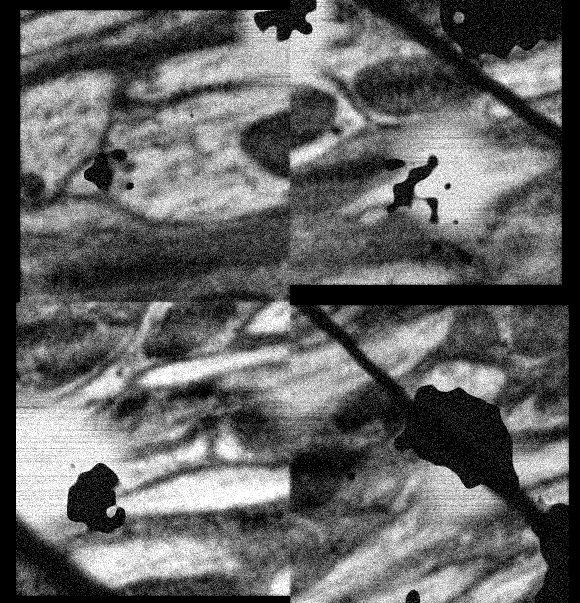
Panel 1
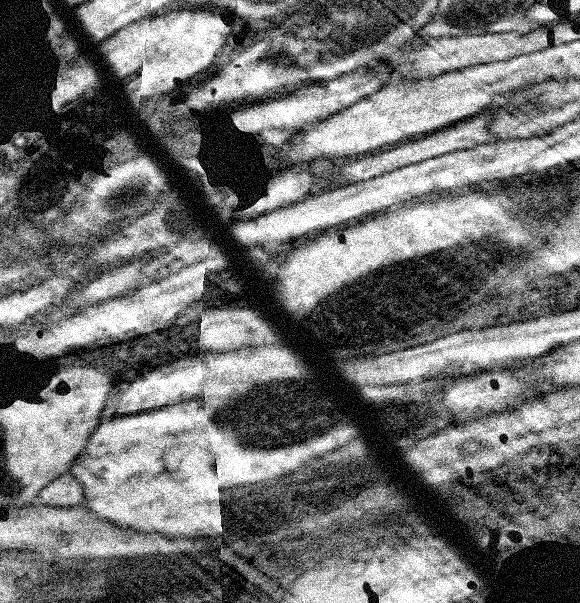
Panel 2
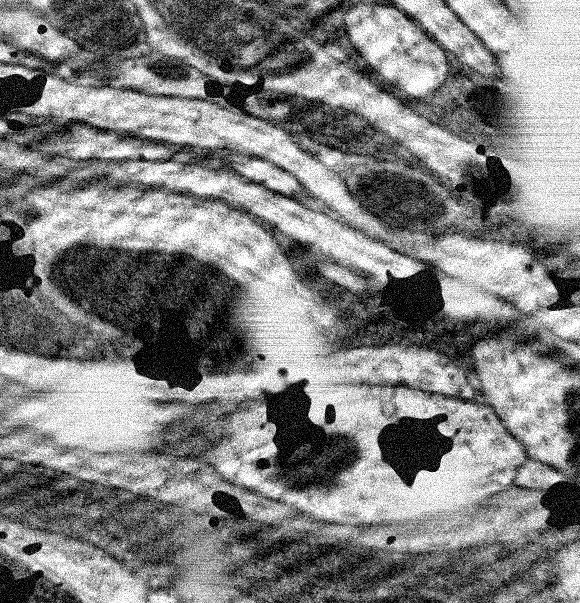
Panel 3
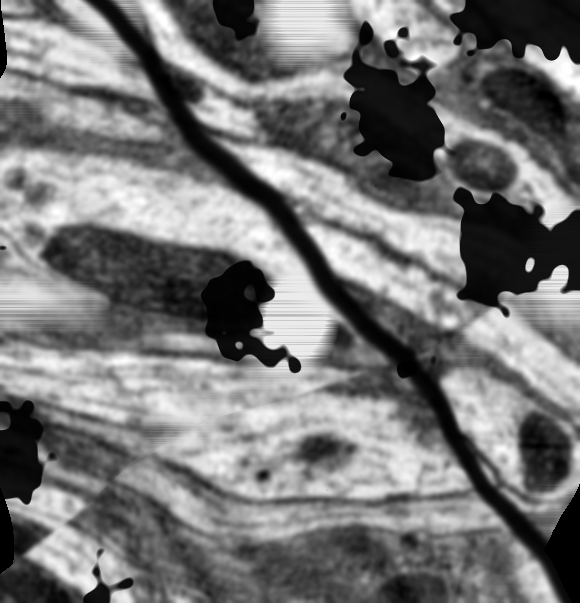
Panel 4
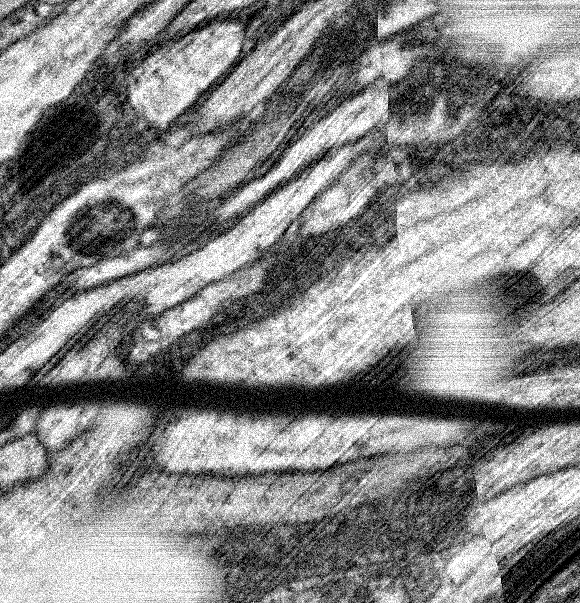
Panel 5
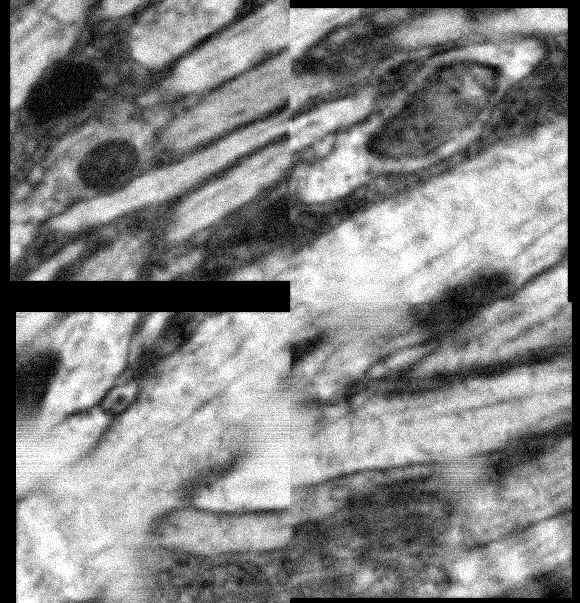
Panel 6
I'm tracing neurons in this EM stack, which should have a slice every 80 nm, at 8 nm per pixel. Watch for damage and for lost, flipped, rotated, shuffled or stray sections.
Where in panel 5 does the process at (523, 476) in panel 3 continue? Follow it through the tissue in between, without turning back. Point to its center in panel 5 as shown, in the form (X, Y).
(27, 459)

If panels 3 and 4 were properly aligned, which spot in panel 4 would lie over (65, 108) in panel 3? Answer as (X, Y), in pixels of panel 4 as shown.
(104, 79)

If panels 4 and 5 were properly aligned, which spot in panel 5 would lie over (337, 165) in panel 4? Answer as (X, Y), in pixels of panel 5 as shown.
(249, 209)

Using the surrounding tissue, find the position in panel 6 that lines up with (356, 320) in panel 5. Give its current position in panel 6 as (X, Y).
(337, 280)

